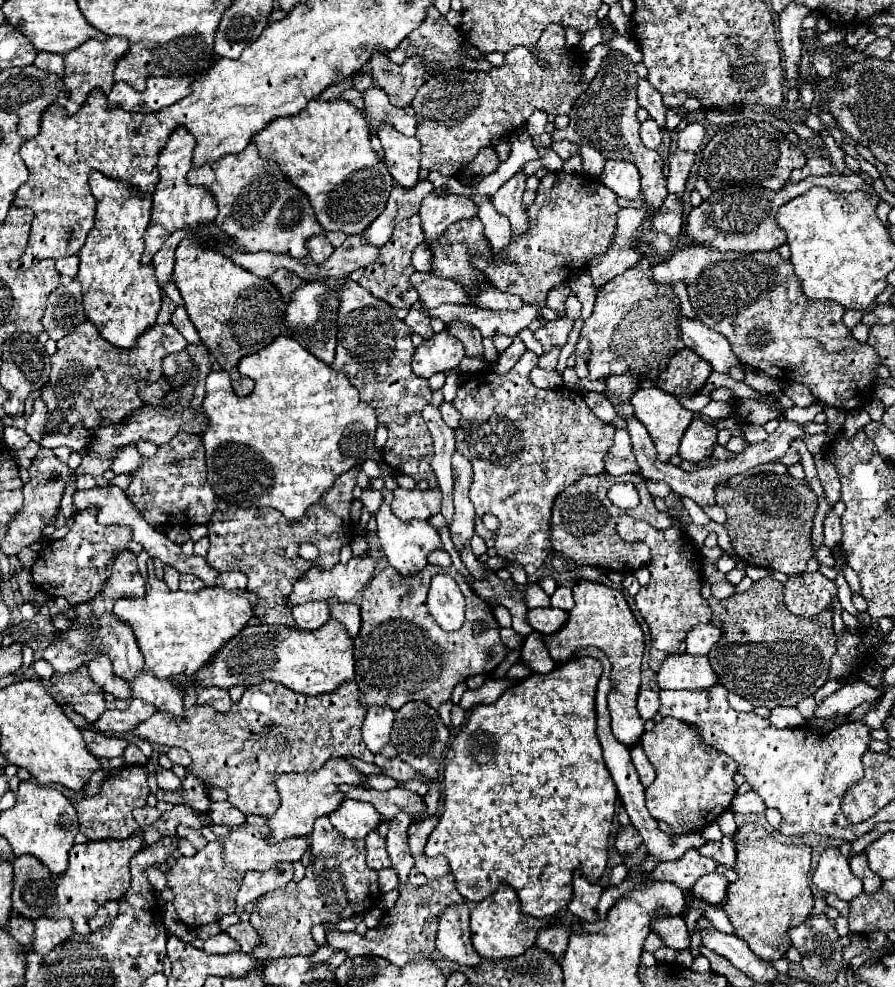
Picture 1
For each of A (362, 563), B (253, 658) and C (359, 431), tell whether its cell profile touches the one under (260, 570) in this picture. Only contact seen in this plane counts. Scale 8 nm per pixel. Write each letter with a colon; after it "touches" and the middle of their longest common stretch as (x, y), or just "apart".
A: touches (302, 576)
B: touches (277, 624)
C: touches (306, 510)

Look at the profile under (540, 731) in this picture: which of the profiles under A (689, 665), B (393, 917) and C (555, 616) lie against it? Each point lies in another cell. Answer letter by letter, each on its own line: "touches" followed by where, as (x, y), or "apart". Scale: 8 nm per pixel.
A: apart
B: touches (456, 886)
C: apart

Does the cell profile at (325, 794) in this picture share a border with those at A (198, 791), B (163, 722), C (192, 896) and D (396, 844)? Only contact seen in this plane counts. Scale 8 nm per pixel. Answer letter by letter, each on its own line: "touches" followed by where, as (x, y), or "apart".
A: apart
B: touches (296, 771)
C: touches (282, 840)
D: apart

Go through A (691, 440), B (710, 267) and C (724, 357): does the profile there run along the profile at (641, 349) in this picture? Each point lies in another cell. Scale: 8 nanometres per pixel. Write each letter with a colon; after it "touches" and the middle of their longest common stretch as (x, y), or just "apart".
A: apart
B: touches (655, 281)
C: touches (681, 332)

